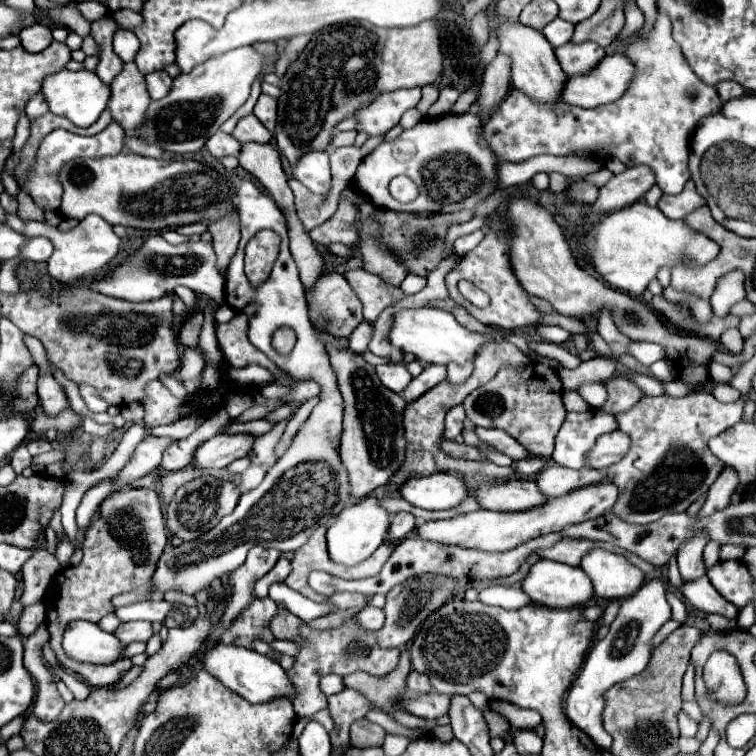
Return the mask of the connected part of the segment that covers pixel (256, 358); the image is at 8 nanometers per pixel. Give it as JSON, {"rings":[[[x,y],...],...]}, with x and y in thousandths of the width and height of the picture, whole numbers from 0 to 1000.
{"rings":[[[312,414],[310,422],[304,427],[294,427],[286,430],[286,446],[291,451],[291,462],[296,467],[296,478],[302,485],[317,488],[323,483],[331,480],[341,480],[347,485],[352,485],[362,501],[370,501],[370,488],[354,478],[354,472],[349,472],[349,467],[344,467],[331,451],[328,451],[328,425],[320,414]]]}

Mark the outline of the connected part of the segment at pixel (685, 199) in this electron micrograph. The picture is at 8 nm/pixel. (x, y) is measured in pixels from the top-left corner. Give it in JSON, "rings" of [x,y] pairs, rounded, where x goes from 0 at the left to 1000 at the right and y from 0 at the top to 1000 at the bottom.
{"rings":[[[913,237],[902,255],[876,258],[876,263],[870,269],[870,276],[886,290],[902,290],[905,284],[915,282],[915,276],[923,276],[926,271],[934,271],[934,266],[931,266],[931,261],[923,258],[923,253],[918,247],[918,239]]]}

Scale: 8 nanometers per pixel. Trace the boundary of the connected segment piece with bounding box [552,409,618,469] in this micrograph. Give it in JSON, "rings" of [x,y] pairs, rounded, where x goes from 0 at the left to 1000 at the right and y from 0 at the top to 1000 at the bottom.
{"rings":[[[778,541],[772,546],[749,546],[749,554],[735,575],[735,591],[730,610],[754,618],[770,620],[772,602],[788,586],[788,578],[807,573],[817,565],[812,549],[799,541]]]}

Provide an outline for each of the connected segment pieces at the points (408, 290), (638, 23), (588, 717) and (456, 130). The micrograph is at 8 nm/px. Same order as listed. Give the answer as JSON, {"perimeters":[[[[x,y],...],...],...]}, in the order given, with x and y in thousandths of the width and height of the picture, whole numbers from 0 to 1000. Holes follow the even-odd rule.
{"perimeters":[[[[540,361],[537,369],[532,372],[529,382],[537,388],[537,390],[548,390],[553,385],[558,385],[563,380],[563,366],[556,366],[556,364],[548,364],[548,361]]],[[[831,1],[831,7],[825,7],[825,20],[828,20],[828,36],[823,38],[817,52],[828,52],[828,49],[839,46],[852,33],[852,17],[844,12],[844,7],[839,1]]],[[[862,766],[852,776],[847,776],[836,790],[823,795],[823,803],[820,803],[812,824],[807,827],[804,840],[780,858],[770,885],[765,888],[759,903],[751,914],[749,948],[765,964],[778,970],[788,980],[788,985],[807,991],[807,983],[810,983],[807,972],[796,962],[796,943],[799,943],[799,933],[802,933],[799,917],[810,906],[828,901],[854,885],[860,866],[862,866],[862,845],[884,819],[886,819],[886,800],[881,795],[881,774],[873,766]]],[[[590,149],[582,155],[566,155],[550,163],[545,171],[534,171],[521,187],[503,189],[481,213],[474,218],[471,231],[468,231],[468,250],[481,255],[484,263],[489,263],[492,271],[500,276],[519,276],[519,279],[574,279],[574,282],[603,282],[611,276],[627,276],[635,266],[640,266],[646,258],[651,258],[651,245],[656,245],[656,208],[651,208],[651,200],[646,197],[646,189],[632,189],[635,187],[635,157],[627,149]],[[537,231],[542,234],[553,250],[556,258],[545,269],[526,269],[516,253],[513,242],[526,234]]]]}

